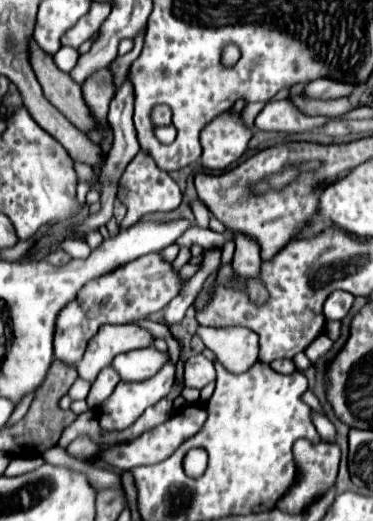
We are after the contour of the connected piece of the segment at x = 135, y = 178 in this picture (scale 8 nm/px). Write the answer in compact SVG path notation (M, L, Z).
M143 150L137 152L137 156L123 170L123 176L119 180L117 198L127 208L127 224L125 226L135 224L141 216L145 216L149 212L171 212L181 204L181 192L179 192L177 182L167 172L159 170L157 164L153 162L153 158Z

